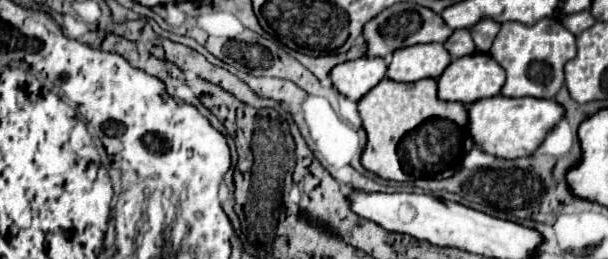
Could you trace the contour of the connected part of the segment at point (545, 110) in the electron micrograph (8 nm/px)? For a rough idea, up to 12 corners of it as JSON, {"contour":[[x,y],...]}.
{"contour":[[555,100],[469,106],[471,136],[497,158],[531,156],[563,120]]}

